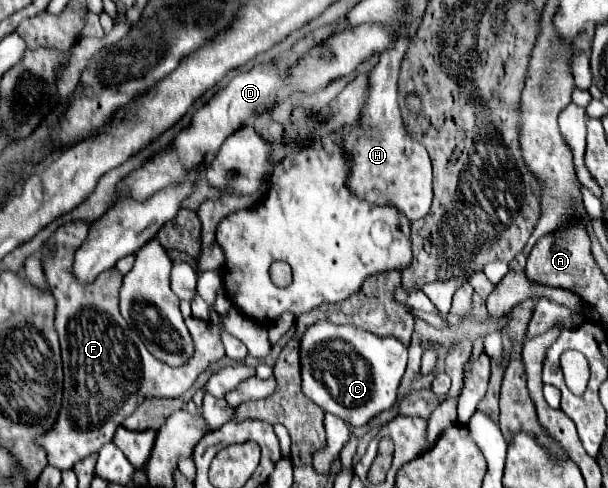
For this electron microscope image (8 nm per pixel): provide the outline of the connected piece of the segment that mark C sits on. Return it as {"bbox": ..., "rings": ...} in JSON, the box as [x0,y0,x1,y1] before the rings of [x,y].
{"bbox":[300,322,406,426],"rings":[[[316,322],[300,340],[300,364],[302,388],[310,400],[350,426],[364,426],[374,416],[396,404],[398,386],[406,370],[406,348],[400,340],[390,336],[374,336],[372,332],[356,326]]]}

